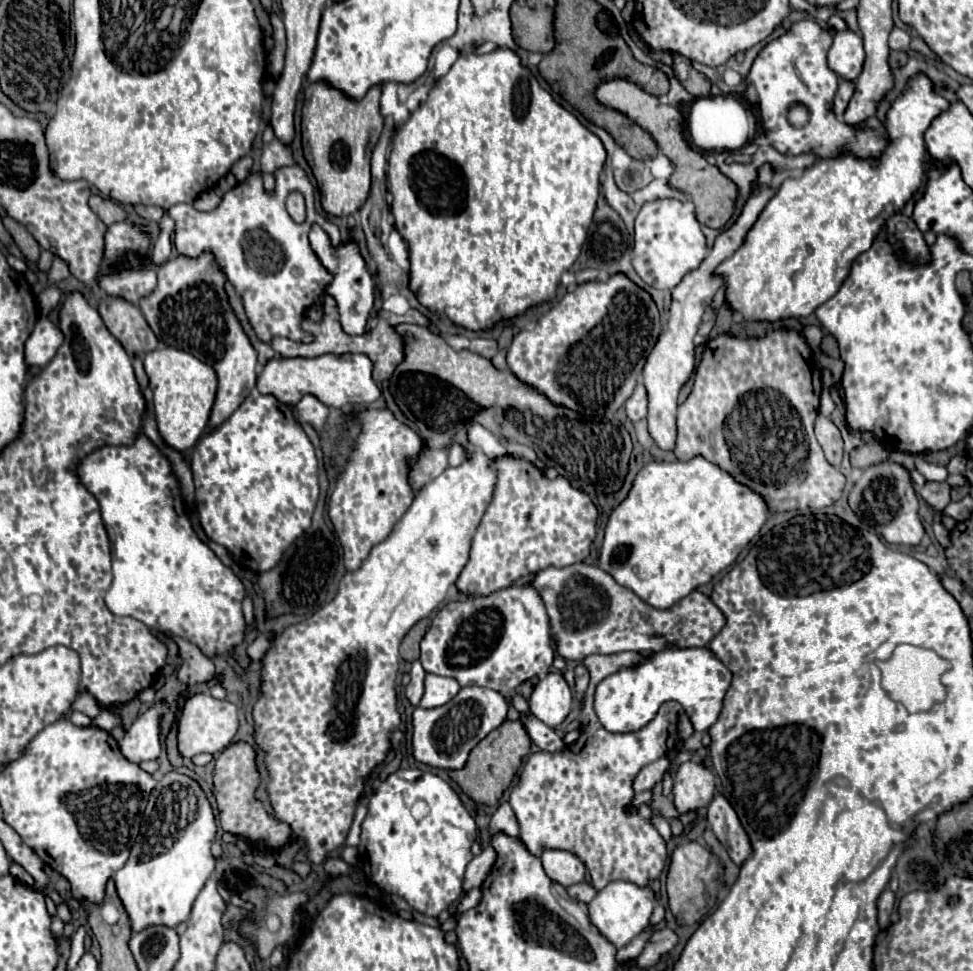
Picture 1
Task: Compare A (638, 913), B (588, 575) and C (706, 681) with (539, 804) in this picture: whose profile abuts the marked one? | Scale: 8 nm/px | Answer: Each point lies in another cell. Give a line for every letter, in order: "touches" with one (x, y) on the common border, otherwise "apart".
A: touches (624, 881)
B: touches (610, 654)
C: touches (629, 731)

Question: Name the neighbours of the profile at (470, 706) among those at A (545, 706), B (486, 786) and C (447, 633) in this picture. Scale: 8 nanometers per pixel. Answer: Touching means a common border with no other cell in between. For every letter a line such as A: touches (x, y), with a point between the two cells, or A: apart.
A: apart
B: touches (476, 746)
C: touches (486, 687)

